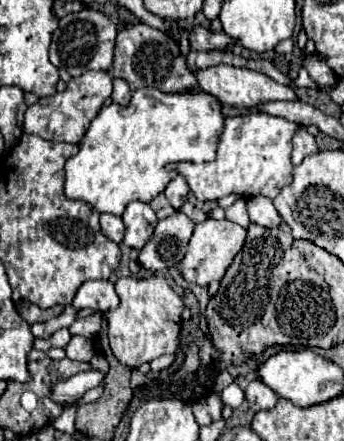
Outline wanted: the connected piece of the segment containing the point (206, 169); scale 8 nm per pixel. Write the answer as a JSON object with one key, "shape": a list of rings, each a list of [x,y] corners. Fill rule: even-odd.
{"shape":[[[261,111],[227,117],[215,161],[199,165],[175,163],[173,167],[187,179],[199,201],[217,201],[229,193],[245,199],[257,195],[275,199],[277,193],[291,183],[291,139],[297,129],[299,123]]]}

